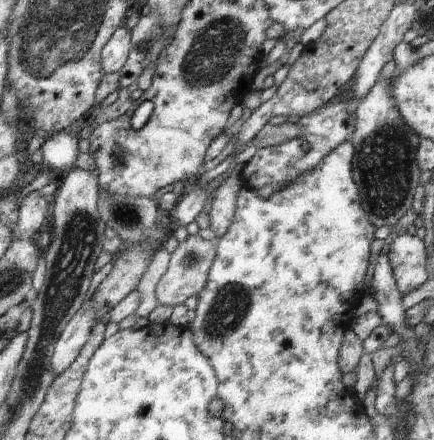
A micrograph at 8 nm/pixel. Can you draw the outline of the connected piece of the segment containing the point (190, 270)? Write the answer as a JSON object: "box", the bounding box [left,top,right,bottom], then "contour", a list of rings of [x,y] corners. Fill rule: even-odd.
{"box":[158,236,218,306],"contour":[[[190,236],[184,244],[180,244],[180,248],[172,254],[172,262],[168,272],[162,276],[160,284],[158,284],[158,304],[160,306],[178,306],[184,304],[188,298],[198,298],[204,292],[206,284],[210,282],[210,272],[212,272],[212,264],[216,260],[218,254],[218,246],[216,240],[204,240],[202,236]]]}

